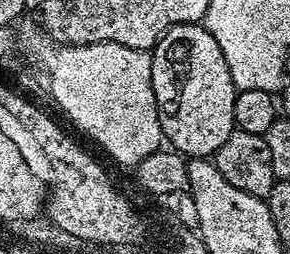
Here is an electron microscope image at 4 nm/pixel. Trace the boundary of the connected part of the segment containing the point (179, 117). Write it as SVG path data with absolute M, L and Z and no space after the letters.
M202 22L173 25L159 38L150 52L153 69L153 93L157 101L157 113L161 121L163 138L174 150L191 159L206 159L214 156L225 141L237 130L233 117L233 105L237 94L233 85L233 77L229 77L229 65L225 65L225 57L221 54L221 45L213 41L213 33L209 33Z

